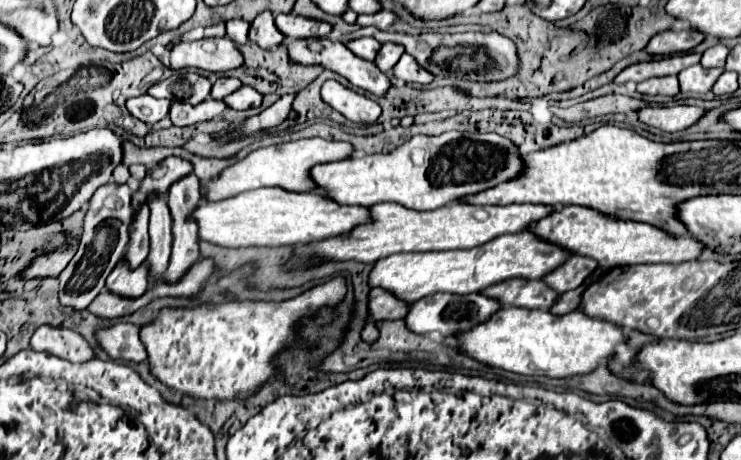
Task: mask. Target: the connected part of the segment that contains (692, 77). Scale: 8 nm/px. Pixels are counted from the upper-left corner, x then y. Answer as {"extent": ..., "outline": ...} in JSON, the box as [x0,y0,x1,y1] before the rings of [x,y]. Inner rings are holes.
{"extent":[678,64,724,94],"outline":[[[700,64],[690,66],[690,68],[684,68],[678,74],[680,90],[682,92],[694,92],[694,94],[706,94],[716,84],[716,80],[720,78],[722,72],[724,72],[722,68],[708,70],[708,68],[702,68]]]}

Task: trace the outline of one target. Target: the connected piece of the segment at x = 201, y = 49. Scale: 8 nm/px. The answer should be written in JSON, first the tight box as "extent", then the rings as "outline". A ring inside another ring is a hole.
{"extent":[170,38,242,72],"outline":[[[202,38],[196,42],[180,42],[170,50],[170,70],[200,68],[208,72],[224,72],[242,66],[242,54],[228,38]]]}

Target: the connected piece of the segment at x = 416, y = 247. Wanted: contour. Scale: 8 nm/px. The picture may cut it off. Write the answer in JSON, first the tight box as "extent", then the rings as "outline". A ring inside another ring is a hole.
{"extent":[296,202,558,264],"outline":[[[452,202],[444,208],[416,212],[404,208],[402,204],[376,204],[370,208],[374,222],[354,228],[348,234],[328,238],[322,242],[312,242],[296,248],[296,260],[302,262],[310,254],[318,254],[332,260],[358,260],[374,264],[384,256],[392,256],[398,252],[426,252],[426,250],[460,250],[460,248],[476,248],[478,244],[486,244],[502,234],[514,234],[528,230],[536,220],[550,216],[558,206],[544,204],[508,204],[508,206],[472,206],[464,202]]]}

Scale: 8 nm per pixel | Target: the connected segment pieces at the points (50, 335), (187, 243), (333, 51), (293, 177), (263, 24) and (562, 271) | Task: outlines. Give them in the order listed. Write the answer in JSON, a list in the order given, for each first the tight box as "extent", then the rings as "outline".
[{"extent":[30,324,94,362],"outline":[[[50,324],[36,328],[30,338],[30,348],[66,358],[70,362],[86,362],[94,356],[92,348],[80,334],[76,334],[74,330],[54,328]]]},{"extent":[164,174,200,282],"outline":[[[194,174],[180,178],[168,192],[168,206],[172,212],[172,256],[164,280],[176,282],[184,272],[196,262],[200,256],[198,240],[196,240],[196,220],[192,220],[192,212],[196,212],[196,204],[200,202],[200,184]]]},{"extent":[286,38,392,96],"outline":[[[308,38],[308,40],[286,40],[286,46],[288,46],[288,52],[292,56],[294,62],[300,62],[300,64],[322,64],[324,68],[332,70],[332,72],[338,72],[340,76],[344,76],[352,86],[356,88],[364,88],[366,92],[374,94],[374,96],[386,96],[392,82],[388,80],[388,76],[384,72],[380,72],[380,68],[376,68],[376,62],[370,62],[370,60],[364,60],[364,58],[358,58],[356,54],[352,54],[344,44],[340,42],[332,42],[328,38]]]},{"extent":[206,138,354,200],"outline":[[[308,138],[308,140],[296,140],[296,142],[278,144],[278,146],[258,148],[250,152],[244,160],[228,166],[216,180],[212,180],[208,184],[206,196],[208,200],[224,200],[224,198],[232,198],[242,192],[250,192],[250,190],[266,188],[266,186],[280,186],[290,192],[308,192],[312,190],[312,180],[308,180],[308,168],[314,168],[316,164],[344,160],[352,156],[352,152],[354,148],[348,142],[334,142],[324,138]]]},{"extent":[250,12,284,50],"outline":[[[262,12],[256,16],[256,20],[250,26],[250,40],[256,42],[260,48],[268,50],[272,46],[280,46],[284,42],[284,34],[276,28],[272,20],[272,12]]]},{"extent":[544,264,566,292],"outline":[[[566,264],[556,272],[550,272],[548,276],[544,276],[544,282],[558,292],[566,292]]]}]

